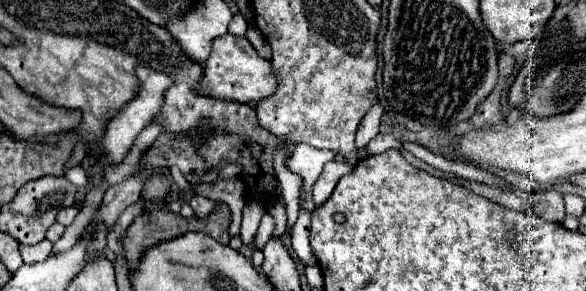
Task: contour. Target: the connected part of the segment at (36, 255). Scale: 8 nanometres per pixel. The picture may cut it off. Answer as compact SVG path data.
M43 239L41 243L37 243L37 245L33 245L33 247L21 245L19 251L21 251L23 261L25 261L27 265L31 265L31 263L41 263L41 261L45 261L45 259L51 255L51 247L53 247L53 243L51 243L49 239Z

